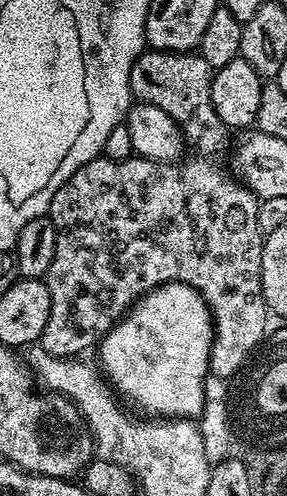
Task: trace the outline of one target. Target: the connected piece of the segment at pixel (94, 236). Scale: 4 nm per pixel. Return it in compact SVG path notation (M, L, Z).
M146 50L142 52L136 62L131 66L131 78L129 79L130 93L138 101L159 106L171 118L181 130L181 135L185 138L185 143L190 149L194 148L201 156L193 156L182 159L180 162L162 162L160 160L143 160L140 158L130 158L127 160L106 160L98 158L87 162L55 194L51 206L47 209L47 215L52 220L57 231L57 241L55 242L55 258L49 267L49 273L43 277L47 290L51 294L51 314L47 318L47 326L43 326L43 334L39 341L39 347L52 356L64 356L66 358L77 358L88 348L96 349L101 340L112 330L125 313L137 303L141 297L147 295L152 288L158 288L160 284L186 284L191 286L196 292L201 293L201 297L207 302L209 312L213 316L213 345L209 355L209 371L218 381L228 381L236 377L238 370L245 365L245 360L257 348L262 340L266 339L265 319L270 319L271 313L265 307L263 298L263 286L261 285L261 263L263 262L263 246L265 245L261 231L259 230L259 218L257 217L258 199L256 194L249 189L246 184L242 184L236 175L231 174L228 167L225 168L217 160L211 157L216 152L221 152L230 143L230 128L225 125L223 118L215 114L215 106L211 106L211 82L213 81L214 69L207 66L207 62L201 55L193 52L158 52L156 50Z

